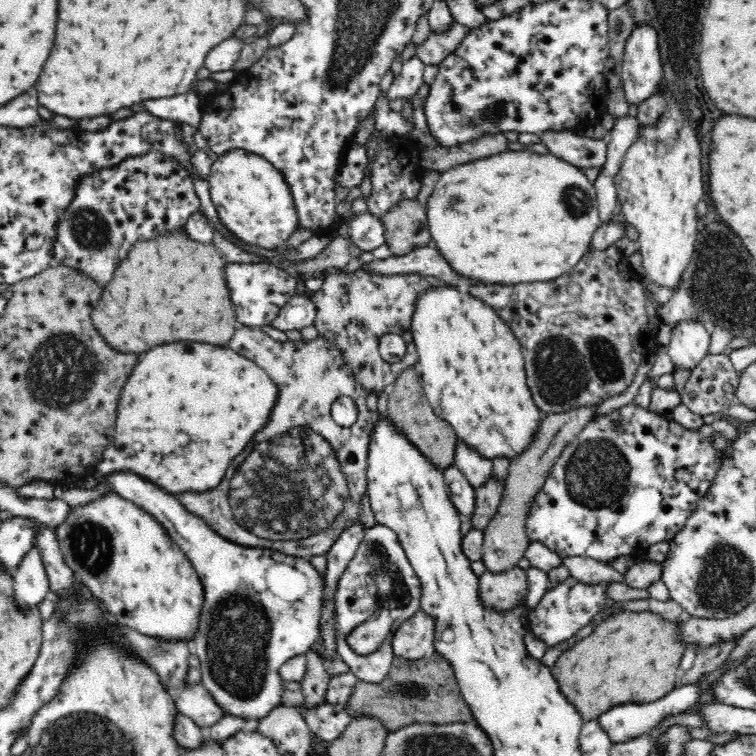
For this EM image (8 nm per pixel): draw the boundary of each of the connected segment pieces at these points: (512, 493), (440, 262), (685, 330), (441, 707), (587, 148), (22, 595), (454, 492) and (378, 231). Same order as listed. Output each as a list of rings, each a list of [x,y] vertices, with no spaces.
[[[598,405],[576,406],[566,412],[547,413],[546,418],[540,422],[538,431],[532,442],[511,459],[508,476],[505,478],[504,496],[496,514],[483,529],[483,555],[482,560],[490,572],[504,572],[518,564],[518,560],[525,554],[528,548],[526,537],[526,518],[528,507],[532,505],[535,495],[541,490],[552,464],[556,462],[560,452],[566,448],[566,444],[574,439],[588,422],[596,416]]]
[[[429,245],[422,247],[416,250],[413,250],[411,253],[405,254],[404,256],[394,256],[388,257],[386,259],[374,259],[368,264],[362,264],[360,269],[372,273],[372,275],[405,275],[405,274],[418,274],[423,277],[431,276],[431,278],[437,279],[438,281],[445,282],[446,284],[458,284],[463,280],[469,279],[466,278],[463,274],[458,274],[448,261],[441,255],[441,252],[437,249],[436,246]]]
[[[686,318],[671,325],[671,339],[668,354],[674,362],[675,370],[692,370],[704,356],[708,355],[711,333],[698,318]]]
[[[436,654],[434,657],[424,657],[418,660],[395,657],[388,674],[387,678],[381,683],[369,683],[360,680],[356,683],[352,696],[346,704],[346,711],[353,718],[360,716],[360,714],[375,716],[383,722],[390,733],[414,723],[443,725],[473,722],[471,708],[465,703],[465,698],[456,682],[456,677],[454,677],[454,671],[442,655]]]
[[[578,131],[538,132],[547,152],[580,168],[602,167],[607,162],[606,139],[582,137]]]
[[[35,544],[12,570],[12,575],[14,598],[21,607],[37,606],[40,600],[50,597],[47,570]]]
[[[450,465],[442,471],[454,507],[460,514],[471,519],[476,508],[475,488],[456,467]]]
[[[368,213],[360,214],[348,223],[350,242],[363,252],[372,252],[375,248],[385,244],[384,225],[378,219]]]

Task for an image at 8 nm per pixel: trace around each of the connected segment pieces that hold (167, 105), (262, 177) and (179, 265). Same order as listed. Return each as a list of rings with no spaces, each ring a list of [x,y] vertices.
[[[192,91],[168,98],[156,98],[140,102],[139,107],[164,120],[174,120],[178,124],[187,122],[198,128],[202,120],[201,105],[203,99],[197,99]]]
[[[240,148],[222,153],[206,179],[222,224],[240,240],[268,250],[279,249],[299,227],[289,183],[279,168],[259,154]]]
[[[176,228],[176,230],[166,230],[162,234],[158,234],[156,238],[148,238],[144,240],[136,240],[136,243],[132,244],[132,248],[128,251],[128,254],[124,256],[124,260],[121,260],[112,274],[112,278],[108,280],[103,286],[103,291],[95,305],[91,314],[94,326],[99,333],[104,337],[104,340],[116,348],[118,352],[144,352],[156,344],[164,344],[164,342],[178,342],[178,340],[200,340],[200,342],[208,342],[208,344],[216,344],[216,346],[222,346],[226,344],[230,338],[232,338],[232,332],[236,330],[240,324],[236,321],[234,316],[235,308],[230,302],[230,294],[228,294],[228,288],[226,288],[226,278],[224,278],[224,258],[222,254],[212,246],[212,244],[198,244],[196,240],[192,240],[188,233],[183,228]]]

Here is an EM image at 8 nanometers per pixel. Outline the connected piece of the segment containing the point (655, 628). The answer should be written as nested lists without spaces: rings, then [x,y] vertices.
[[[616,609],[594,627],[589,636],[566,649],[550,667],[562,694],[582,715],[584,721],[598,718],[612,706],[626,703],[651,703],[666,696],[674,688],[679,662],[687,646],[681,634],[682,620],[666,620],[648,610],[634,612]]]

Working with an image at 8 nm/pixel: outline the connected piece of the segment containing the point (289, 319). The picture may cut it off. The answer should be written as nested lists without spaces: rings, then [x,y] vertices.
[[[296,294],[284,304],[271,325],[283,331],[301,330],[314,324],[316,313],[315,303],[308,296]]]

